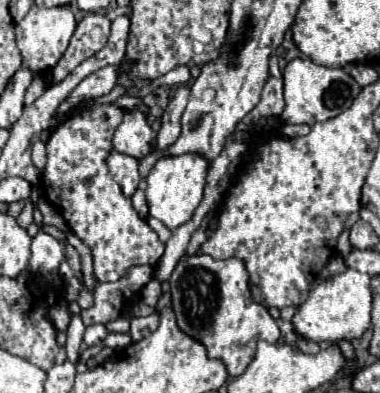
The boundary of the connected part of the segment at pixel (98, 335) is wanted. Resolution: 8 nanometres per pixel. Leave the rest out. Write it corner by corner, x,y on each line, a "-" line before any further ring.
90,325
90,327
86,327
84,343
86,343
88,347
92,347
92,345
100,345
100,343
104,341
106,335
108,335
108,331
106,331
104,325

